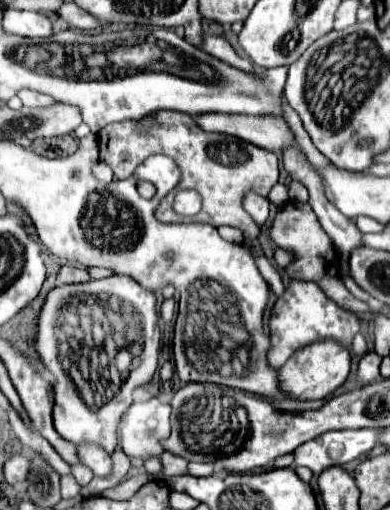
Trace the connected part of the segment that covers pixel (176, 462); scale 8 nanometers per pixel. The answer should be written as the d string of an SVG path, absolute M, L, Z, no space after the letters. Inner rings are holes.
M166 451L162 455L162 465L164 465L164 475L166 477L174 477L174 475L184 475L186 473L188 461L182 459L180 455L174 455L174 453Z

